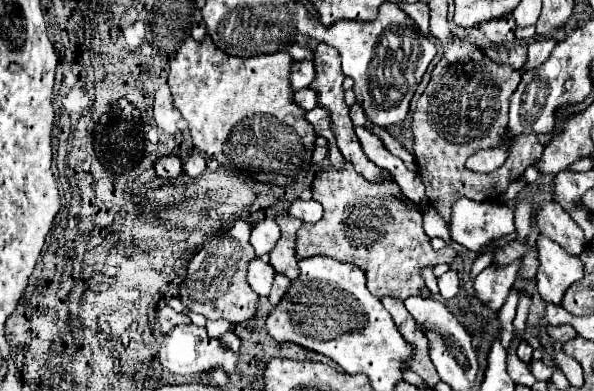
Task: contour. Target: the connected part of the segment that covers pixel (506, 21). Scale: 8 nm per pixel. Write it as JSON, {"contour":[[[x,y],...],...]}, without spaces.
{"contour":[[[497,18],[493,22],[481,22],[479,30],[493,42],[493,44],[509,44],[515,40],[515,20],[509,18]]]}

